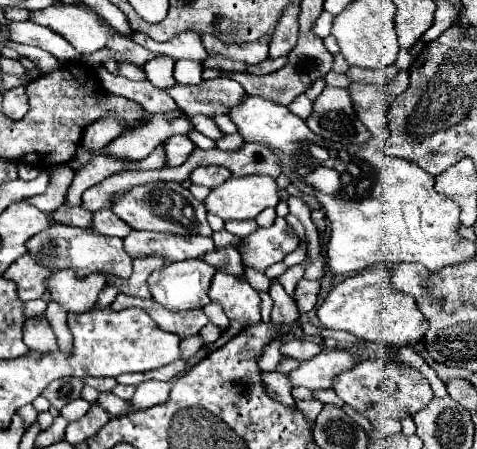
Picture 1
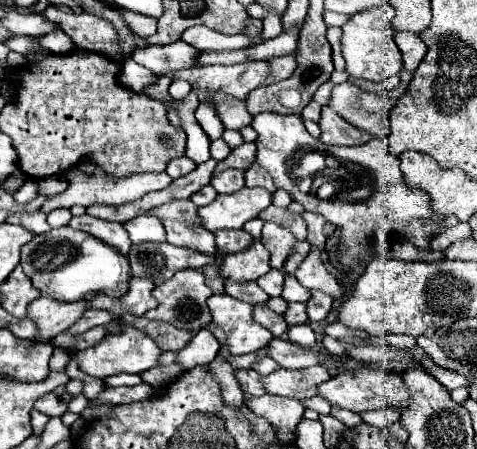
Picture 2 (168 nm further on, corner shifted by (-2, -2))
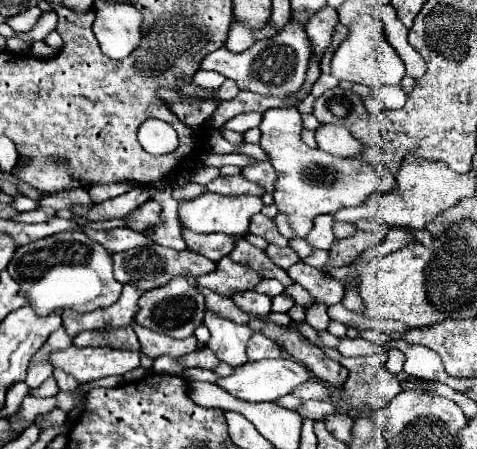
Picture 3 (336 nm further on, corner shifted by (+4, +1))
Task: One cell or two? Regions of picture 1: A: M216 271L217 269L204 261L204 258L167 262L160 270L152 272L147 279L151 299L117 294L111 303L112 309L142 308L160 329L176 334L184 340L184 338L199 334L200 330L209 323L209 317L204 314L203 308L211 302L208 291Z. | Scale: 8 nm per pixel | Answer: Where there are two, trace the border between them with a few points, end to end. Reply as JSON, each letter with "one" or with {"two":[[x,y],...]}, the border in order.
{"A":{"two":[[151,298],[170,310],[202,308]]}}

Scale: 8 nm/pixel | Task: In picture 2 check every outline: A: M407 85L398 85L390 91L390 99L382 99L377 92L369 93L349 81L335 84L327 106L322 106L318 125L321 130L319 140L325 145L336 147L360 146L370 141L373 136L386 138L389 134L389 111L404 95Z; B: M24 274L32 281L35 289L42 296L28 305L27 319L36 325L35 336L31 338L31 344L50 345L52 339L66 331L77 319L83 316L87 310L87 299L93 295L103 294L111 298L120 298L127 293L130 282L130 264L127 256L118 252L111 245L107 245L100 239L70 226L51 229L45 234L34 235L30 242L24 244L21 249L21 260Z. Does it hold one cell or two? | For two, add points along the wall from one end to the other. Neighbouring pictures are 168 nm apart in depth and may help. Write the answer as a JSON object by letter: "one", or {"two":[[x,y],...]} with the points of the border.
{"A":{"two":[[326,106],[329,106],[350,124],[373,135]]},"B":{"two":[[42,295],[49,296],[58,301],[86,300]]}}

